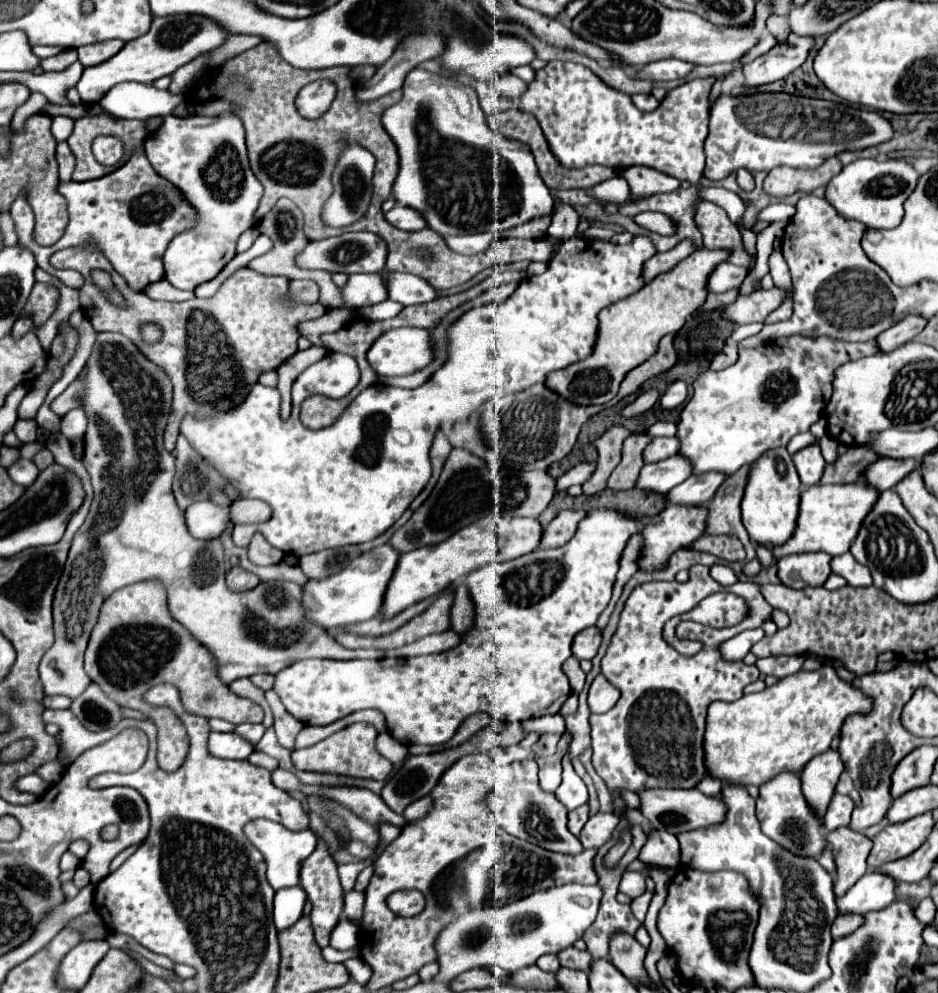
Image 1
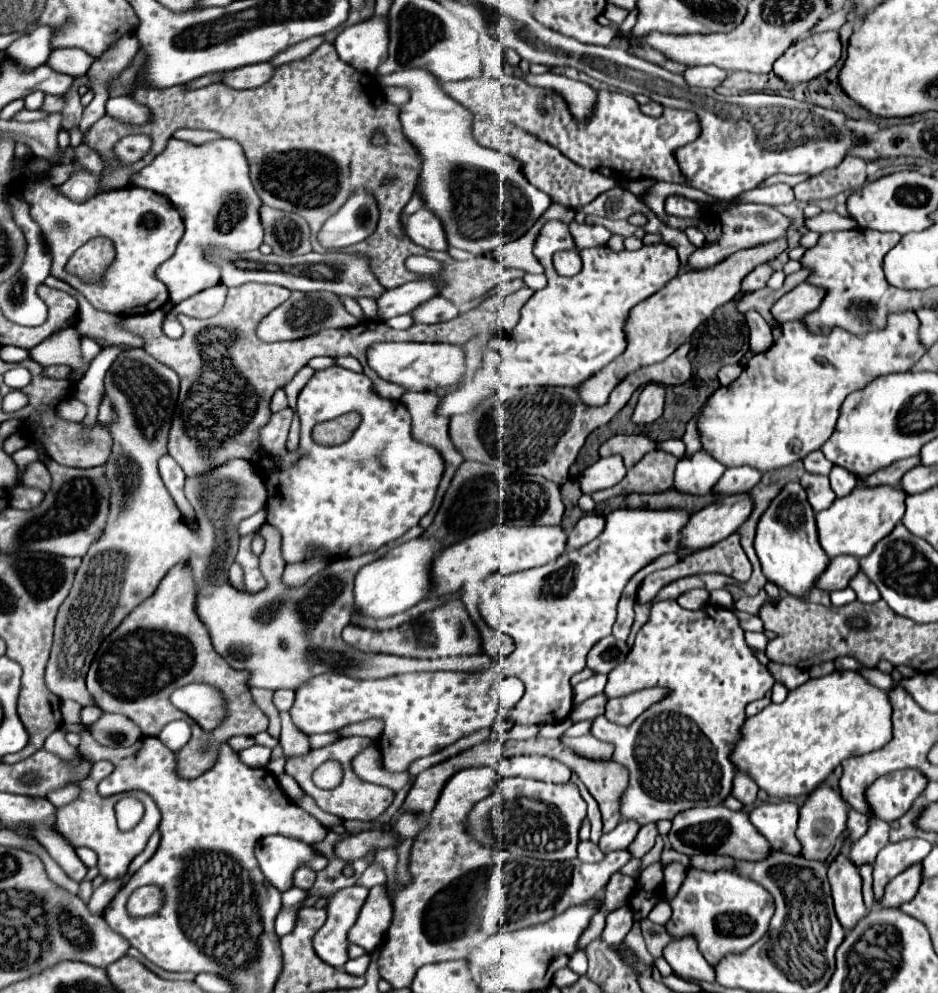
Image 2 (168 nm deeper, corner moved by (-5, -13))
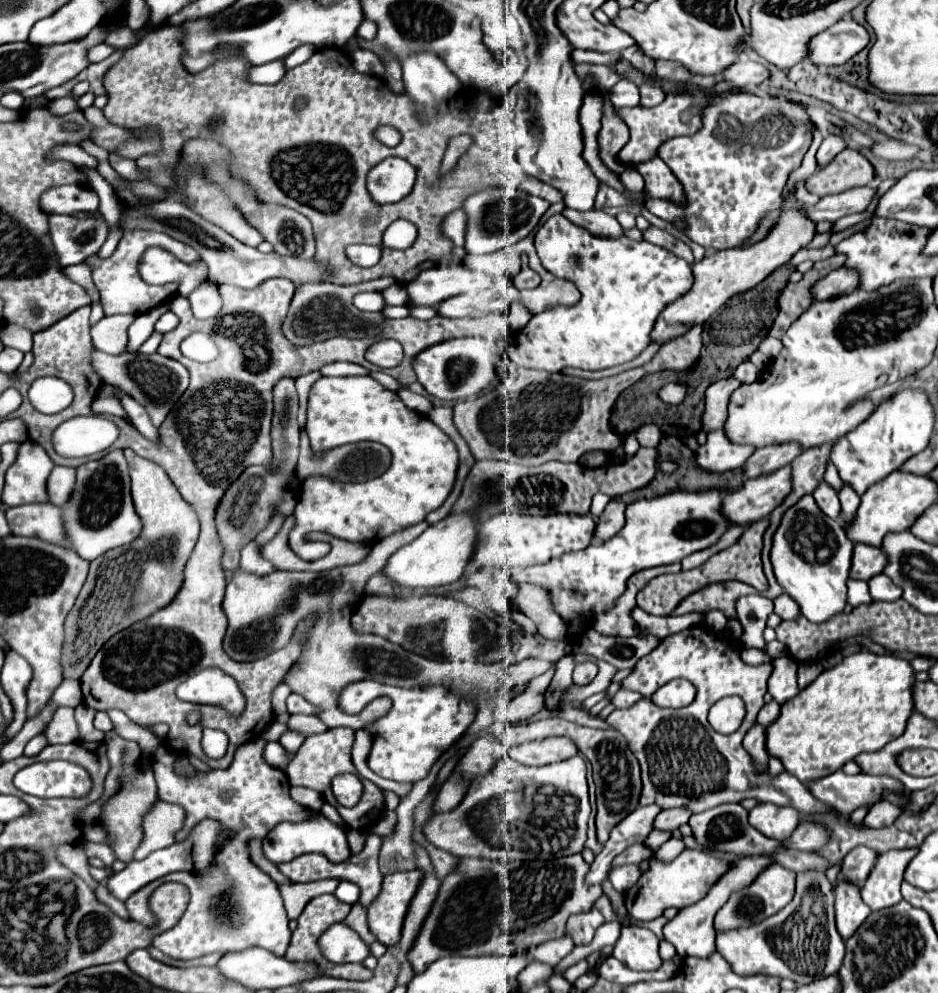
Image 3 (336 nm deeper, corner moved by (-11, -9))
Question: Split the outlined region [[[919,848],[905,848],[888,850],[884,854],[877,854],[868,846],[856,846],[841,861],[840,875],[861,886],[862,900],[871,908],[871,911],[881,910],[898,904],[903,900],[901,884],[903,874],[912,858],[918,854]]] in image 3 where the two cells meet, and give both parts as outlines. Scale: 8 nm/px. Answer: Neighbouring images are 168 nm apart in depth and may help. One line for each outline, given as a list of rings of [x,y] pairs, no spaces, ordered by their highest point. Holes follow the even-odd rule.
[[[856,846],[841,861],[839,877],[849,879],[853,884],[859,884],[862,887],[876,865],[878,855],[868,846]]]
[[[919,848],[893,849],[878,855],[876,865],[861,887],[862,900],[871,911],[888,908],[903,900],[903,874],[918,851]]]

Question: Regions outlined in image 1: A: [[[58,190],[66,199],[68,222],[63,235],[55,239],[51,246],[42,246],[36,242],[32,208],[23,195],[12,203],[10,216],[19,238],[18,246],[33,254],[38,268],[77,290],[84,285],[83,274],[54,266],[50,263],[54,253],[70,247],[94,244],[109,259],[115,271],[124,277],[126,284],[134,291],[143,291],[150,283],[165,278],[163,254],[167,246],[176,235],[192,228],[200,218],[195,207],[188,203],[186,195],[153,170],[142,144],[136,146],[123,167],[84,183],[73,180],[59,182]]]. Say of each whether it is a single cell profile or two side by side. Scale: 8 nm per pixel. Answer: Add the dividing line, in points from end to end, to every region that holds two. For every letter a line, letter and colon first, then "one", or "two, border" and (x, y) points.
A: one

